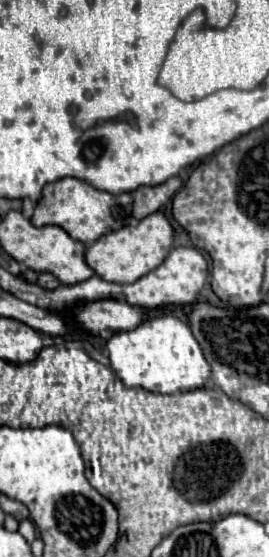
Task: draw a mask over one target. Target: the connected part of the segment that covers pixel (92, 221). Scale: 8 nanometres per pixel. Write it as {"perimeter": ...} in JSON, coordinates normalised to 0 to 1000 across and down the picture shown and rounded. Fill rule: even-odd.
{"perimeter":[[[238,318],[223,325],[201,325],[164,336],[156,357],[141,361],[119,400],[134,408],[164,404],[216,404],[230,408],[268,429],[305,433],[312,440],[342,440],[364,425],[431,415],[483,400],[483,372],[491,372],[491,350],[416,350],[394,343],[349,339],[335,329],[275,318]]]}

